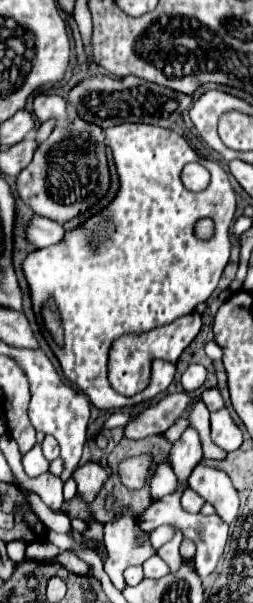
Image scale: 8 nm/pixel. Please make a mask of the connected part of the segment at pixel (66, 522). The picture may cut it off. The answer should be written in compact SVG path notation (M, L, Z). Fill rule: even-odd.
M24 492L26 498L28 498L28 504L30 504L30 510L52 530L52 532L60 532L60 534L66 534L70 526L70 518L68 516L62 516L62 514L56 514L52 512L48 506L42 504L42 500L36 496L36 494L30 494L30 492Z

